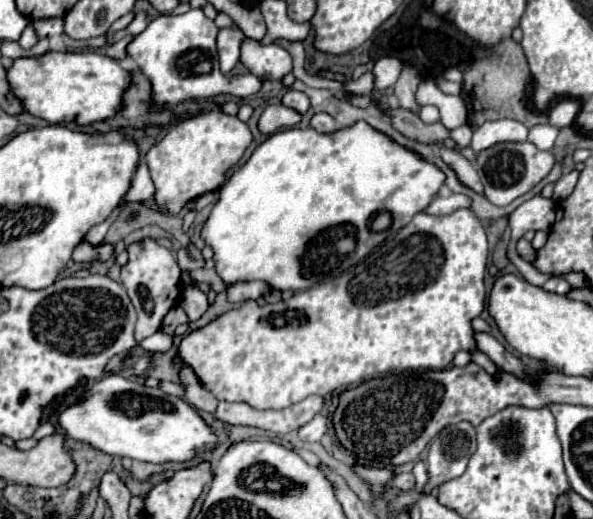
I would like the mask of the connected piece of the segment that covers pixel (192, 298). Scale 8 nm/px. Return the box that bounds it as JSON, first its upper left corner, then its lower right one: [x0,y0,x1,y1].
[180,287,208,321]

